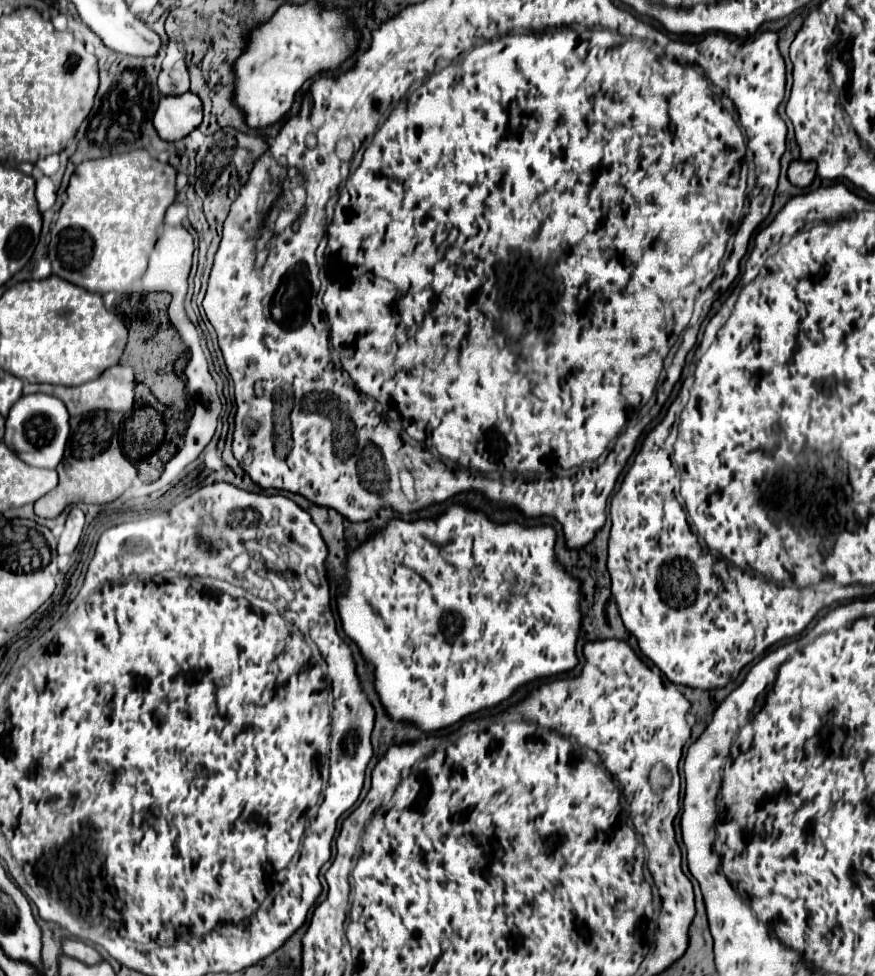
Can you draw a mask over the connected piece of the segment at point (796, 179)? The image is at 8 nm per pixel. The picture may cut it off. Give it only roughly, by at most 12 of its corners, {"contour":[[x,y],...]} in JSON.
{"contour":[[792,160],[788,180],[806,188],[816,176],[814,160]]}

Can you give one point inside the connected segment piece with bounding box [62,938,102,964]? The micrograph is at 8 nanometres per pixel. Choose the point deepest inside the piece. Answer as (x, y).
(75, 948)

